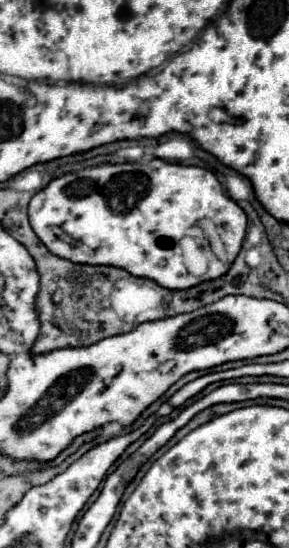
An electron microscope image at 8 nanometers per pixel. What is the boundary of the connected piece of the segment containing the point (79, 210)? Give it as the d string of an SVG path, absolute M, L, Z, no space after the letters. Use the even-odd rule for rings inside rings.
M152 159L150 163L100 163L52 179L42 191L38 191L30 199L28 205L29 222L33 222L36 235L48 247L50 253L58 257L64 255L66 259L78 263L122 267L136 277L148 277L168 289L184 289L202 283L202 279L196 279L186 271L178 241L186 235L192 223L204 217L216 223L216 229L220 231L224 249L228 253L228 263L212 259L212 267L208 267L208 275L204 275L204 279L216 279L224 275L224 271L228 271L230 263L236 259L246 235L248 219L246 213L224 193L216 175L204 167L186 167L166 163L162 159ZM82 243L88 245L94 253L88 255L84 251L78 251L80 247L84 247Z

